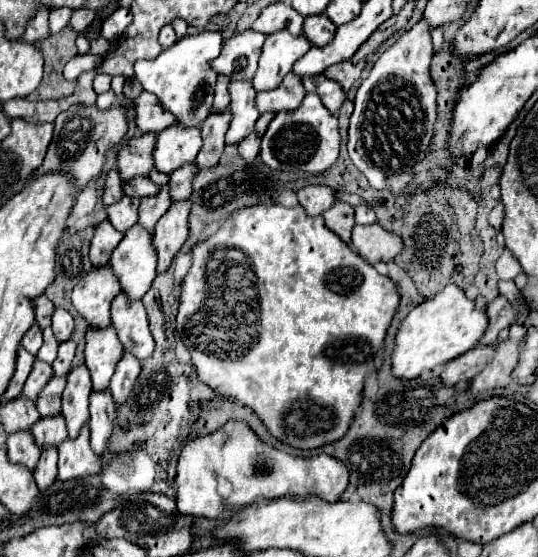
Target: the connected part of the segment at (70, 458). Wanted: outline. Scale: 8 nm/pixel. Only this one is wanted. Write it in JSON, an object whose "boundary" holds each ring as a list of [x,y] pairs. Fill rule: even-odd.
{"boundary":[[[84,425],[76,439],[66,439],[58,445],[58,479],[82,479],[100,471],[100,459],[90,447],[90,429]]]}

